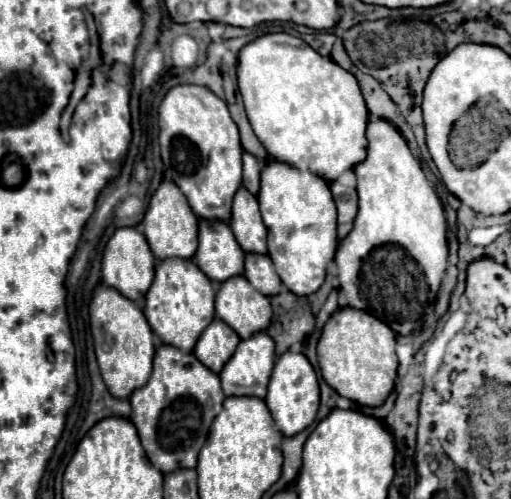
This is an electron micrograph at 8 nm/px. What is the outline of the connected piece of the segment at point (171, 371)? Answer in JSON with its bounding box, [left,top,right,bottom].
[129,345,223,473]

